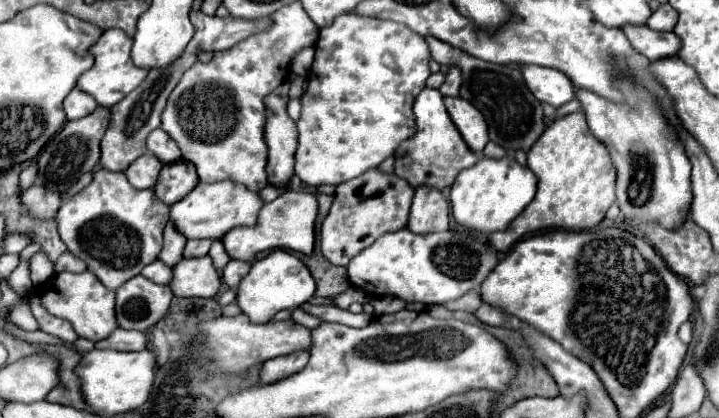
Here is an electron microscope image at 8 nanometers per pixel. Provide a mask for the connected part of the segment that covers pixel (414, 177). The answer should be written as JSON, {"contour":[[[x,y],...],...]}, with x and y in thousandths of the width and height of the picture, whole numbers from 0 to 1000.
{"contour":[[[590,211],[576,249],[576,278],[579,278],[579,321],[567,335],[562,335],[551,364],[548,364],[548,411],[562,426],[573,450],[581,445],[601,445],[609,455],[618,455],[626,445],[637,411],[645,402],[654,402],[668,383],[668,368],[659,368],[643,335],[637,306],[626,287],[612,215]]]}

